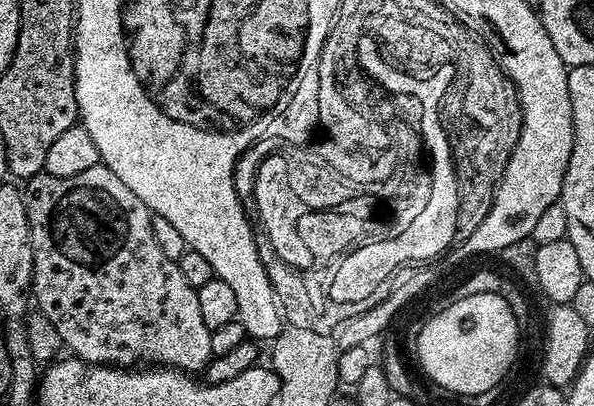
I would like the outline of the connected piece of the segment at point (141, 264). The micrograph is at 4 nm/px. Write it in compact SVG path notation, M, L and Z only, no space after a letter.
M102 163L89 167L89 171L81 171L78 175L69 175L69 179L57 179L57 175L48 173L35 173L26 178L22 186L23 202L29 221L31 232L31 246L33 247L33 273L31 275L31 288L33 301L39 304L38 312L47 317L49 323L53 323L58 334L63 340L64 346L80 361L86 361L88 365L109 365L127 363L123 361L147 361L143 363L158 363L163 367L174 367L184 370L192 375L206 370L213 358L211 355L211 329L205 323L201 315L201 307L197 303L197 295L193 286L181 275L178 261L169 259L161 247L157 247L157 239L153 239L153 227L151 226L152 212L109 166Z

